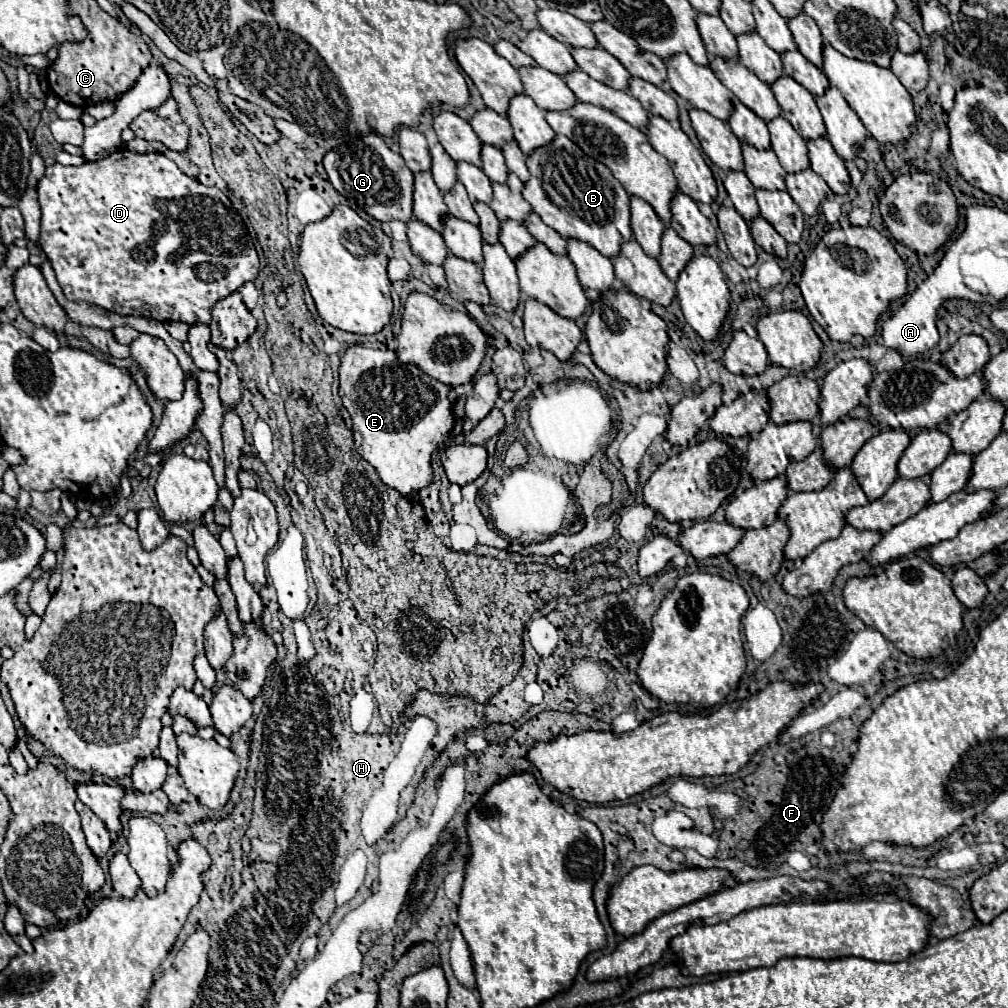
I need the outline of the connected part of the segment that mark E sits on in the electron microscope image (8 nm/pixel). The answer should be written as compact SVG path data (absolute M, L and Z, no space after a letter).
M354 345L346 349L342 355L340 363L340 399L346 411L352 417L352 433L354 441L358 447L358 453L364 461L368 461L380 475L380 479L396 489L400 495L408 497L414 491L420 491L422 487L428 487L432 483L432 467L430 467L430 455L442 443L452 425L454 425L454 415L452 415L452 403L448 401L450 387L444 383L438 383L436 379L430 379L424 371L420 371L414 365L400 363L396 353L386 349L368 349L362 345Z

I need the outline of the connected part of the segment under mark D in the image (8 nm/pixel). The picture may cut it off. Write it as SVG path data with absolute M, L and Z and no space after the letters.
M118 149L114 155L84 163L80 167L66 167L60 163L54 163L46 167L46 175L40 179L38 187L38 203L42 209L42 221L44 227L40 227L40 247L48 255L52 269L56 273L56 279L64 291L64 295L70 301L76 303L90 303L96 307L102 307L106 311L118 313L118 315L140 315L156 321L182 321L188 325L208 325L212 321L210 309L216 301L236 293L244 283L254 281L258 275L258 253L254 249L254 241L248 233L248 229L242 223L242 217L232 207L230 199L216 187L206 187L198 179L184 175L174 161L166 159L162 153L132 153L128 149Z

